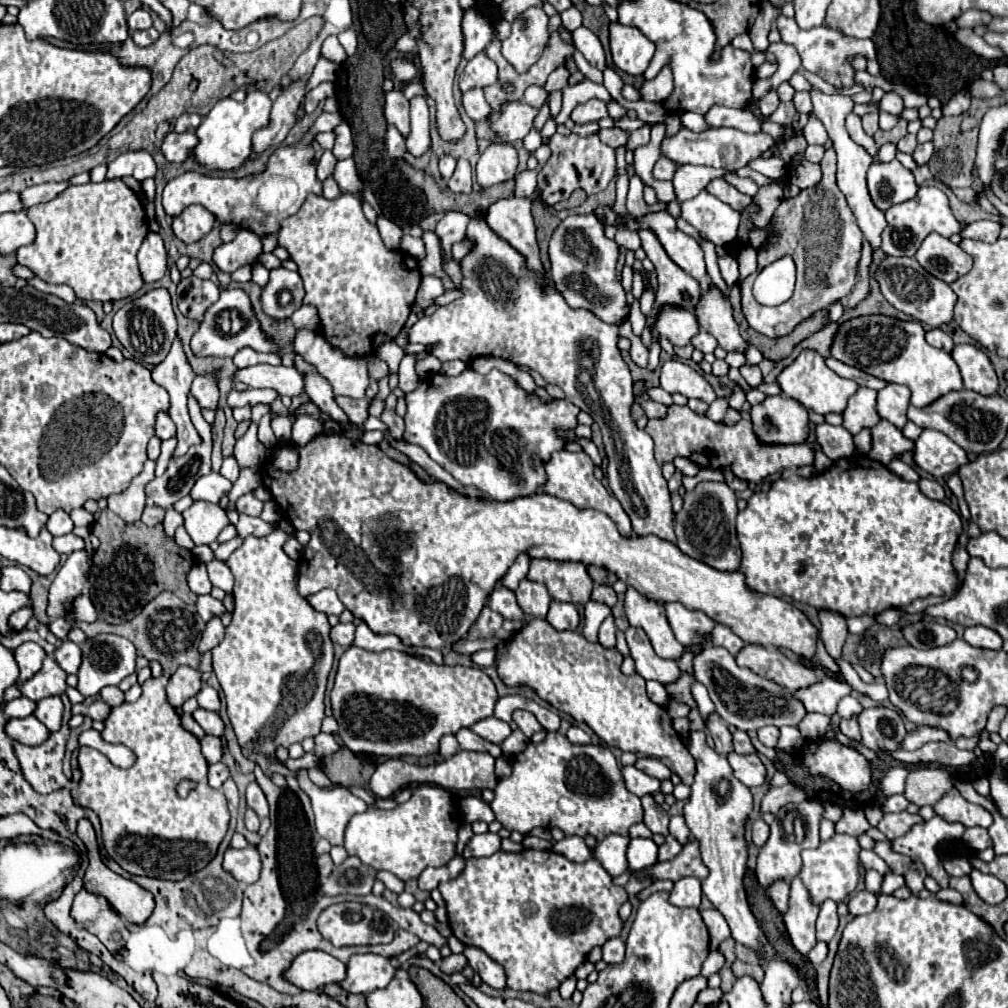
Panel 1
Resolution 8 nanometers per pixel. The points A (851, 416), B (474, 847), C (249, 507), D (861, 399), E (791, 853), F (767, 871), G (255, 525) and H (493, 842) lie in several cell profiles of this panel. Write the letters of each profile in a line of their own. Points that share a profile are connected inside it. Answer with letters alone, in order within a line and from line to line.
A D
B H
C
E F
G

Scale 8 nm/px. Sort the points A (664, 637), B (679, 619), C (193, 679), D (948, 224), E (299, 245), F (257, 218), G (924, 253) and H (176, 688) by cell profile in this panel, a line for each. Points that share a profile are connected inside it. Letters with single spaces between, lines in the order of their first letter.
A
B
C H
D
E
F
G

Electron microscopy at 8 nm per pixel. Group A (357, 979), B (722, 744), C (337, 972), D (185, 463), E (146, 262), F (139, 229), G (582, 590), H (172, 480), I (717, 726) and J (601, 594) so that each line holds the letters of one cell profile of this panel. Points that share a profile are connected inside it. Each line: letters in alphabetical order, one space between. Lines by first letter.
A
B I
C
D H
E
F
G
J

